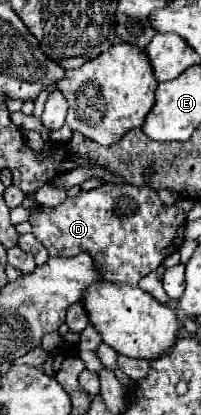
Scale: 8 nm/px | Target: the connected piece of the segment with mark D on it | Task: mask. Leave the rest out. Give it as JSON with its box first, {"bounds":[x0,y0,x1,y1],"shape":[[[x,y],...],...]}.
{"bounds":[29,184,185,286],"shape":[[[101,184],[87,192],[81,190],[55,208],[39,208],[29,216],[29,222],[49,256],[69,258],[89,252],[105,280],[129,286],[137,286],[143,276],[157,270],[185,240],[185,212],[161,204],[149,186]]]}

